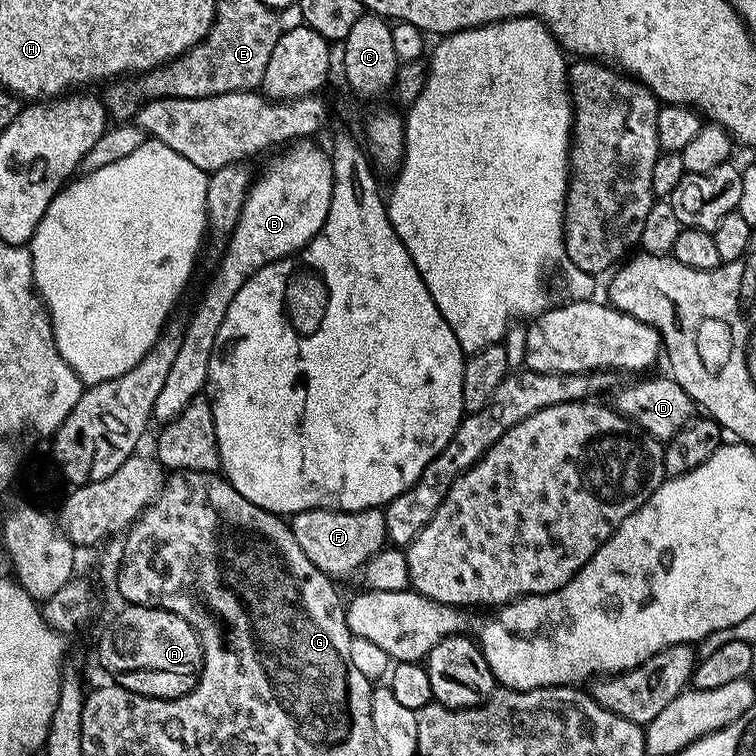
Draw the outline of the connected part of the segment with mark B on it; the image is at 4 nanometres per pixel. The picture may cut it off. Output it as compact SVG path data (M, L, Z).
M308 138L295 141L284 150L289 152L270 161L264 173L253 179L236 228L227 237L228 249L220 260L220 269L209 280L192 317L187 317L182 347L178 354L174 354L174 366L170 366L170 374L166 374L166 382L162 390L158 390L158 399L154 402L153 421L167 422L178 418L192 399L205 391L218 326L222 326L222 318L226 318L226 310L230 302L234 302L234 294L244 281L259 268L299 252L324 229L326 214L330 214L334 170L331 155L312 143L316 142Z

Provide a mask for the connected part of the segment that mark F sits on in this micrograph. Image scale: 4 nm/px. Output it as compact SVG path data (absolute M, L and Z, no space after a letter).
M315 508L295 513L290 527L306 558L330 578L352 576L355 572L357 575L365 562L385 547L388 540L386 518L380 508L367 508L361 512L331 512L329 508Z

